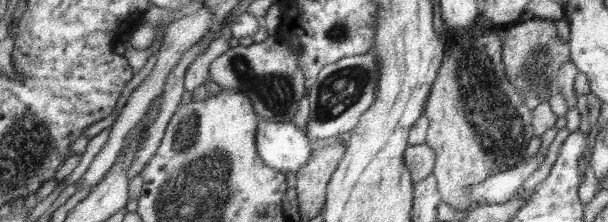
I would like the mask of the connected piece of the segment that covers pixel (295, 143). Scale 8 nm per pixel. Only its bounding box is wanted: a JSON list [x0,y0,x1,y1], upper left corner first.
[257,120,314,174]

